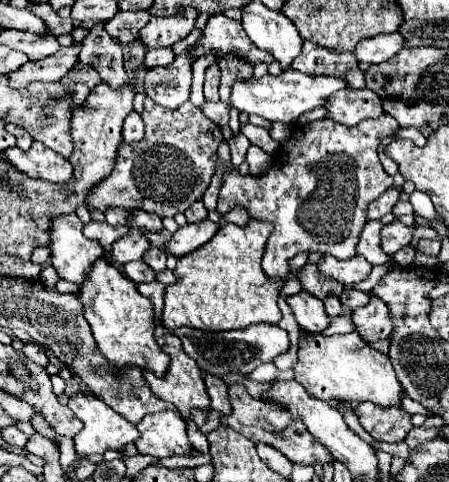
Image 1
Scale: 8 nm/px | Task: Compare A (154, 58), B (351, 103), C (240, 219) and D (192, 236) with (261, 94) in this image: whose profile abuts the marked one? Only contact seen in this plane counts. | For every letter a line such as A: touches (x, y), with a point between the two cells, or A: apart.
A: apart
B: touches (332, 94)
C: apart
D: apart

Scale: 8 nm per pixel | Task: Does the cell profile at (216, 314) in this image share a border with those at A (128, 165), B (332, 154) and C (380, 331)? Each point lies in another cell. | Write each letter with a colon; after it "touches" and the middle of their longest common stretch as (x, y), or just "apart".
A: apart
B: touches (264, 249)
C: apart

